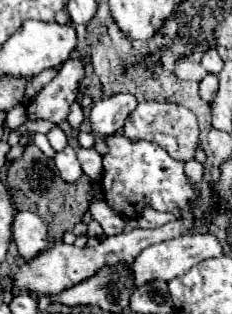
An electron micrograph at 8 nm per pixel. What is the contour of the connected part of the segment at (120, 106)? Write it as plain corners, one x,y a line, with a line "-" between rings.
124,93
94,103
88,115
92,131
100,137
114,135
118,129
122,129
126,117
136,109
136,105
136,99

